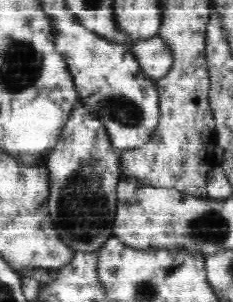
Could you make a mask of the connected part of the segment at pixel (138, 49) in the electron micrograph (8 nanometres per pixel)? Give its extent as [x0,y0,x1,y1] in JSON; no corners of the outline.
[131,35,172,79]

